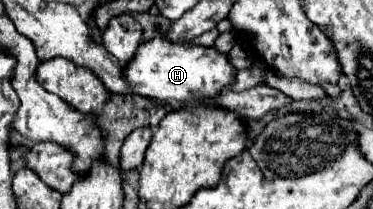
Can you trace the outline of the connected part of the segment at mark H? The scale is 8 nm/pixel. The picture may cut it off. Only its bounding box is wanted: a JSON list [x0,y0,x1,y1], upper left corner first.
[124,37,238,101]

